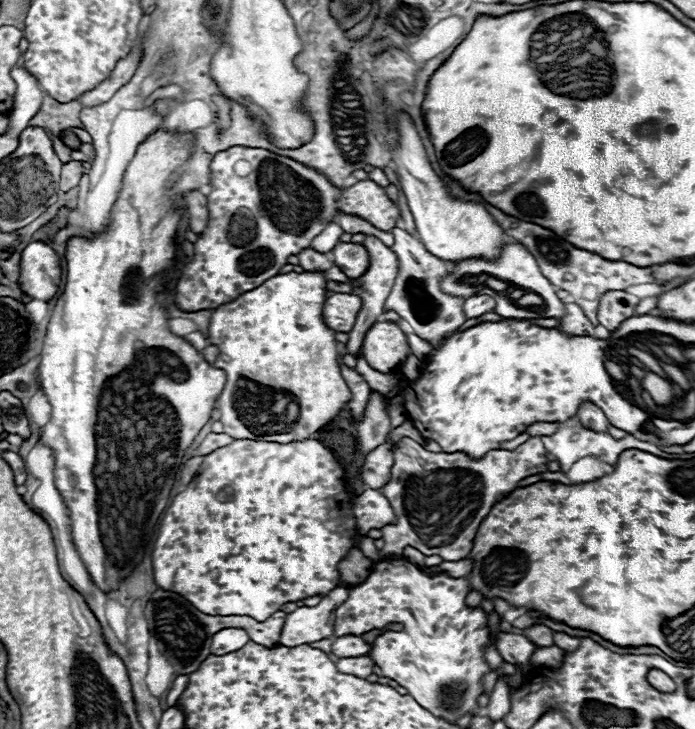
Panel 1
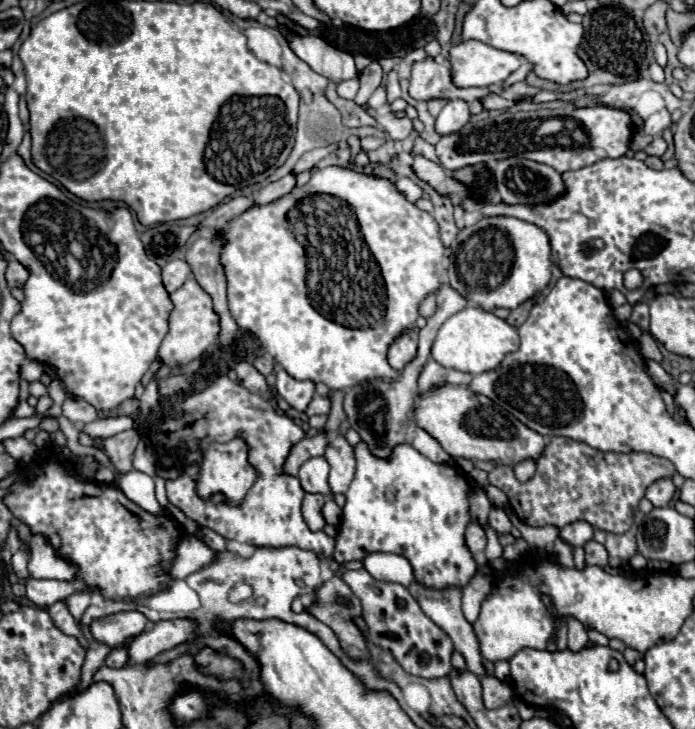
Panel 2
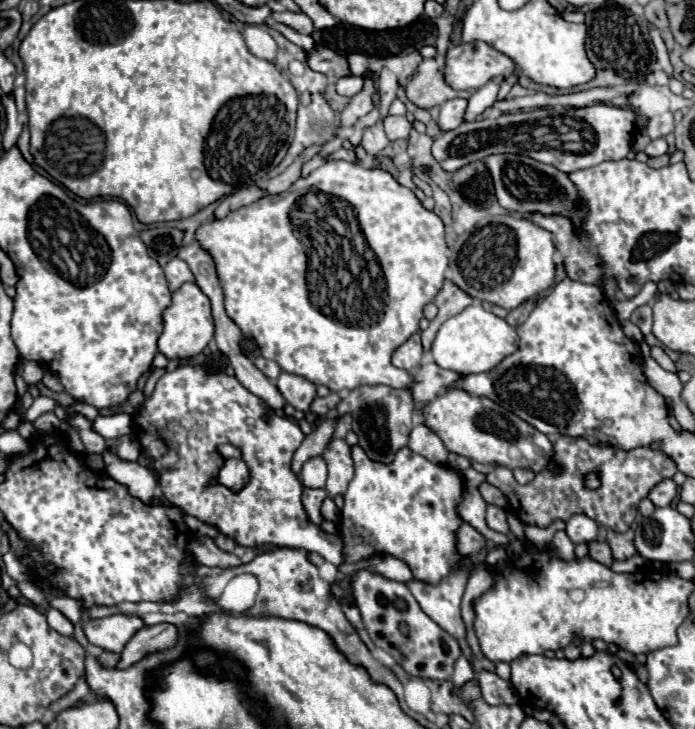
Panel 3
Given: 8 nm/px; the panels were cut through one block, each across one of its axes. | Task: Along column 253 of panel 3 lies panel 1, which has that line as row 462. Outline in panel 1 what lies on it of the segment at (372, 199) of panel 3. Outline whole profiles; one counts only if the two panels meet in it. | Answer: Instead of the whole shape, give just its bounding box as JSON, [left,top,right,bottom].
[152,438,356,622]

